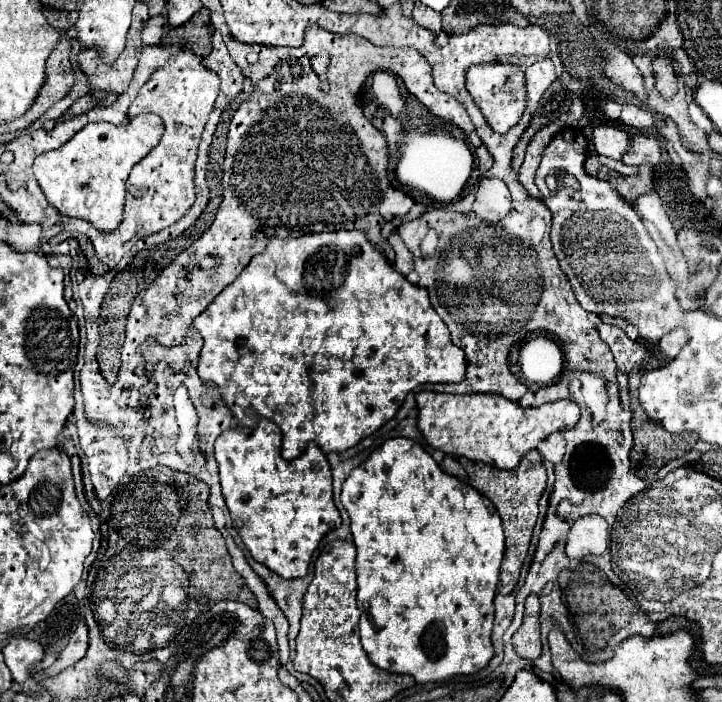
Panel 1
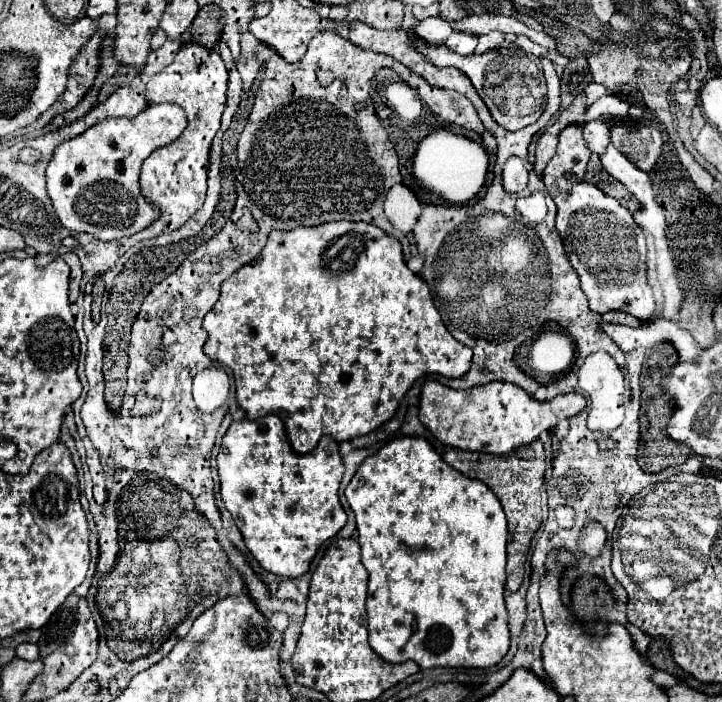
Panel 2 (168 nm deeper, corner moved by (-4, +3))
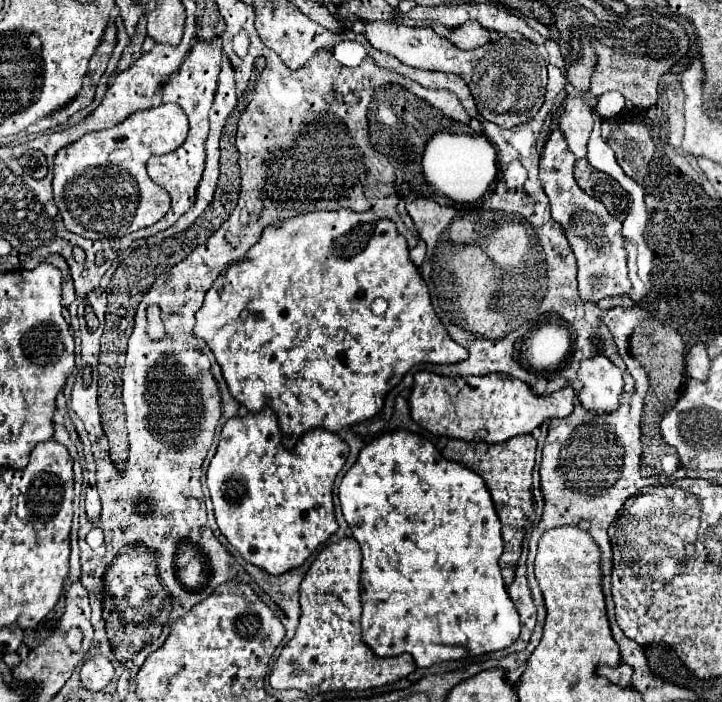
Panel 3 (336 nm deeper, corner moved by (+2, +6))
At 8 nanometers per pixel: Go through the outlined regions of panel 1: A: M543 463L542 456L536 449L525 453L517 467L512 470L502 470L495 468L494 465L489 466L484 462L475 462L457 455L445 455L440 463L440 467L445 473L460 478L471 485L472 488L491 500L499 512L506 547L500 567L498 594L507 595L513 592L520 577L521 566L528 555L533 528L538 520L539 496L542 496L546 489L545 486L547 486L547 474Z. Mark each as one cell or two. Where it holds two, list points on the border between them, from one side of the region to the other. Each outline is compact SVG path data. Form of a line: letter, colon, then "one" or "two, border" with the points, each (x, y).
A: one

